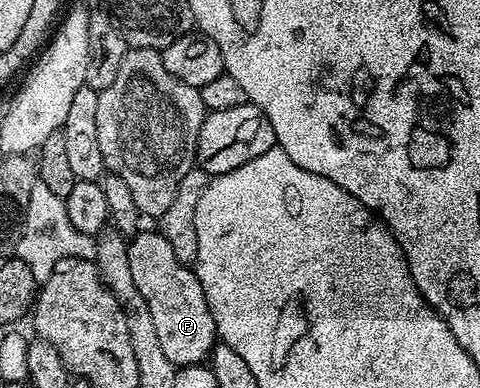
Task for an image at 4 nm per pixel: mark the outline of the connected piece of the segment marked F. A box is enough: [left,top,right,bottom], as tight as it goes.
[127,229,216,368]

